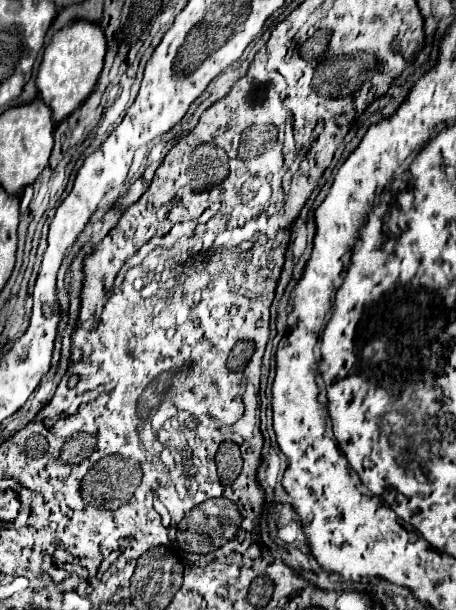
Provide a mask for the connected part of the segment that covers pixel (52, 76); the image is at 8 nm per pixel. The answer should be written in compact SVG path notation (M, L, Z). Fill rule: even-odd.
M88 20L72 22L52 36L50 44L44 50L36 84L40 98L44 100L44 104L50 106L52 118L56 122L70 116L92 94L102 72L104 56L106 56L106 36L98 24L92 24Z

